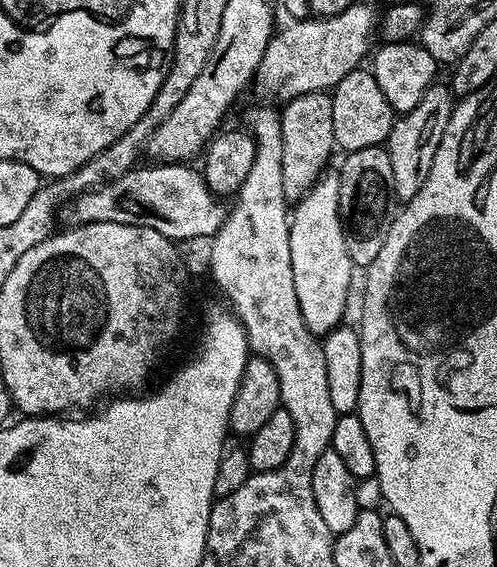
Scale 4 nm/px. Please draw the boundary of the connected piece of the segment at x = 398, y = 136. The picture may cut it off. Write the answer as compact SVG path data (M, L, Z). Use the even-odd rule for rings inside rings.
M433 84L427 89L425 96L421 96L421 104L417 104L413 112L396 117L385 143L389 164L393 164L391 188L394 197L400 198L403 204L421 192L425 176L429 176L429 168L433 168L433 156L437 156L441 136L445 136L445 128L451 119L453 95L446 85L439 85Z

